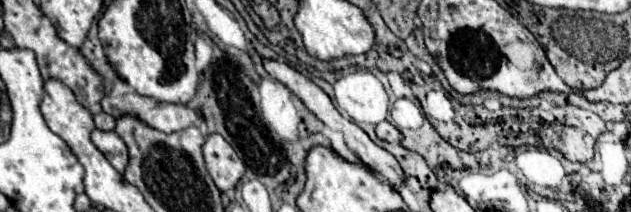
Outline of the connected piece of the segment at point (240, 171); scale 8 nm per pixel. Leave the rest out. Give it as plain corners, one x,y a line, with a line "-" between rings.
210,134
204,142
202,154
206,170
212,176
218,190
232,192
246,172
244,162
238,158
234,148
220,134

